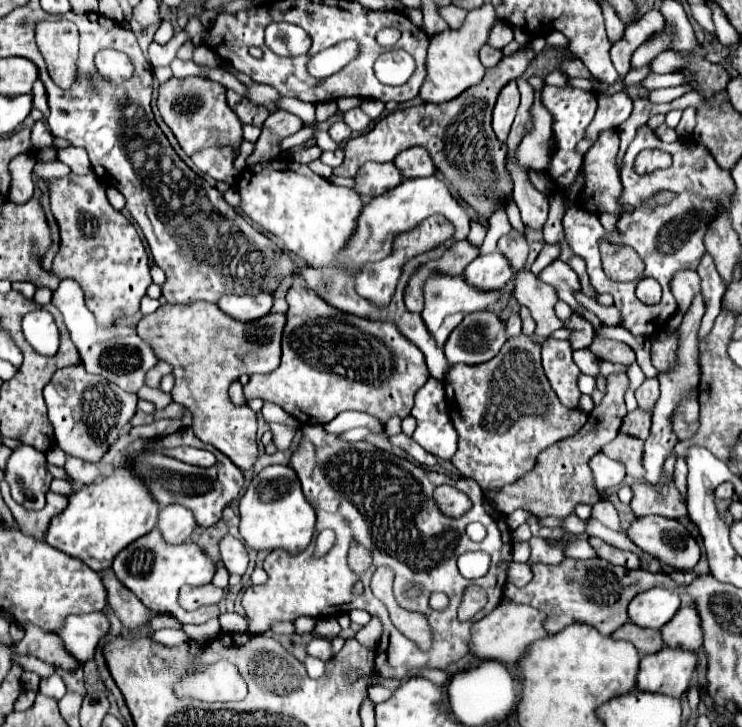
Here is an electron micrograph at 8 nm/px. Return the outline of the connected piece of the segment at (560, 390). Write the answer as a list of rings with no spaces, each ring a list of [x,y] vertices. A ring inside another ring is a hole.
[[[547,339],[543,343],[543,369],[549,379],[549,385],[557,393],[561,405],[567,409],[575,409],[579,403],[579,389],[577,389],[577,375],[581,373],[579,367],[573,363],[569,341]]]

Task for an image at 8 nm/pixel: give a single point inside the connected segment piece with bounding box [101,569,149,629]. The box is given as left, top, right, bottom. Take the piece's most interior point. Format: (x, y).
(131, 612)

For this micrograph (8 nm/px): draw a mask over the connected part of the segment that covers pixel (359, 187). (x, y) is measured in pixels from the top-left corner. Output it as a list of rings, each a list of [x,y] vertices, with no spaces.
[[[365,163],[355,175],[355,191],[361,197],[377,197],[403,181],[395,163]]]

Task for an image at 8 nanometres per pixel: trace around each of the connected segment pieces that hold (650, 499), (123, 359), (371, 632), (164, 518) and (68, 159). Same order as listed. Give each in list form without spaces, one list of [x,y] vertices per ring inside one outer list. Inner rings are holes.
[[[665,471],[661,473],[659,483],[633,483],[633,499],[629,503],[635,517],[649,517],[649,515],[663,515],[669,519],[683,519],[687,517],[685,501],[681,491],[675,485],[673,475],[665,479]]]
[[[71,279],[61,281],[59,287],[53,291],[53,305],[61,311],[65,327],[69,329],[71,341],[75,343],[87,373],[101,375],[109,383],[115,383],[129,393],[137,393],[145,385],[145,373],[157,363],[157,355],[153,353],[153,347],[137,335],[133,327],[119,325],[119,323],[99,325],[93,313],[85,307],[83,291],[79,283]]]
[[[373,617],[373,619],[355,635],[355,639],[361,641],[361,645],[365,645],[367,649],[377,647],[379,641],[381,641],[381,621]]]
[[[167,505],[159,511],[159,521],[157,521],[159,531],[163,533],[167,543],[183,543],[191,537],[193,529],[197,527],[193,513],[181,505]]]
[[[81,147],[59,149],[59,161],[65,163],[65,165],[69,165],[73,171],[85,171],[85,173],[91,171],[89,157],[87,157],[85,149],[81,149]]]

